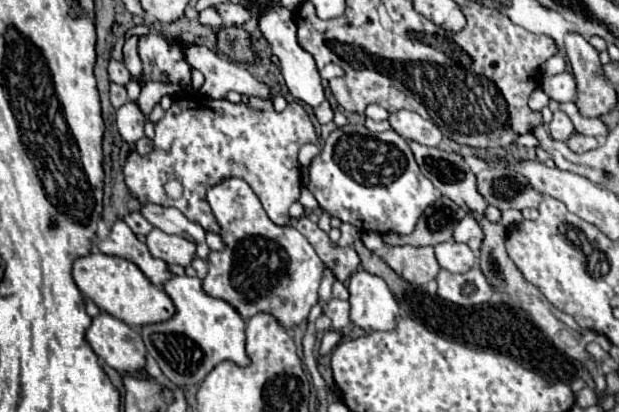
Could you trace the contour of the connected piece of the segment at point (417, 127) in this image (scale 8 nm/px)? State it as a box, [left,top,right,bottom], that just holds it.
[388,110,442,146]

